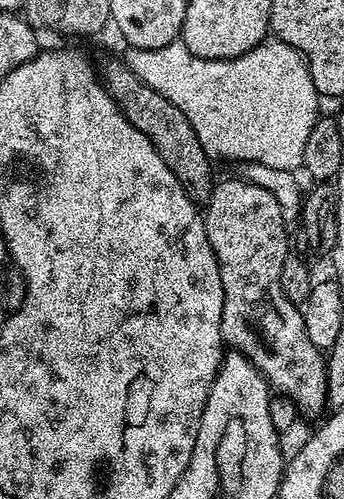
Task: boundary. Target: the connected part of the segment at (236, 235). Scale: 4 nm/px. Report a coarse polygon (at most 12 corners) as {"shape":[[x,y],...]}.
{"shape":[[217,180],[202,213],[220,334],[277,394],[319,418],[326,353],[280,290],[278,199]]}

